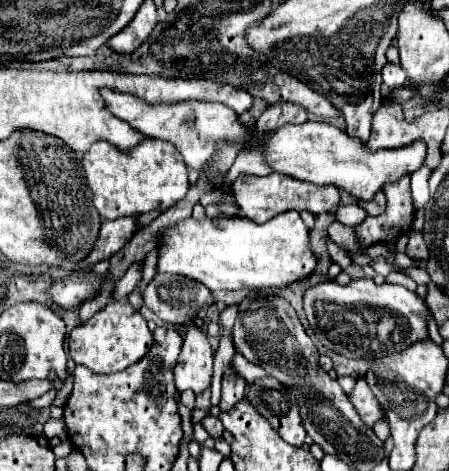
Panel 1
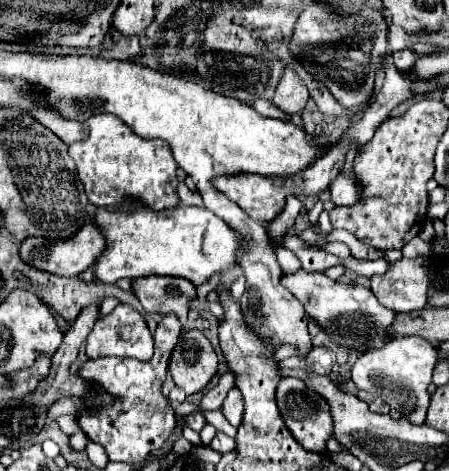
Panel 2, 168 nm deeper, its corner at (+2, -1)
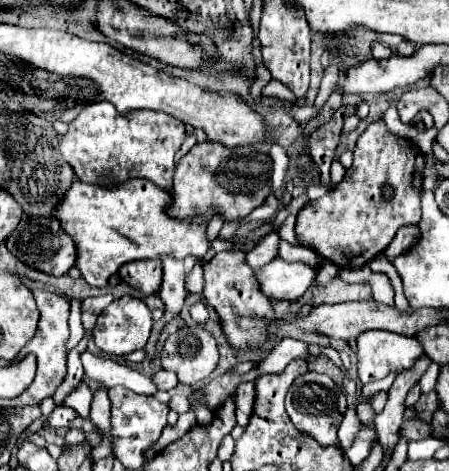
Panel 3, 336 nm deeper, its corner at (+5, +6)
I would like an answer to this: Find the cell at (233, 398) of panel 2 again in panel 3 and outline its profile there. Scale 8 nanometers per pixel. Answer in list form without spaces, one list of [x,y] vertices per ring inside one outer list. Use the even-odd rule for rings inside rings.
[[[241,383],[237,387],[237,423],[245,427],[253,415],[255,405],[255,383]]]

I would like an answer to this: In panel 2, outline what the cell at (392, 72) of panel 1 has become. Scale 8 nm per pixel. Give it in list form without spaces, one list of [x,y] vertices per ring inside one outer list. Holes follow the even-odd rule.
[[[406,48],[396,50],[396,52],[392,52],[392,62],[400,72],[408,72],[416,62],[416,54],[412,50],[406,50]]]

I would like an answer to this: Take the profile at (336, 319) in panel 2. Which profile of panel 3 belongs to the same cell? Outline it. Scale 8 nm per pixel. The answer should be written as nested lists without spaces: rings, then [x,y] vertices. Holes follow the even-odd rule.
[[[273,259],[257,271],[257,281],[269,299],[299,299],[313,283],[317,271],[305,263],[287,263]]]

